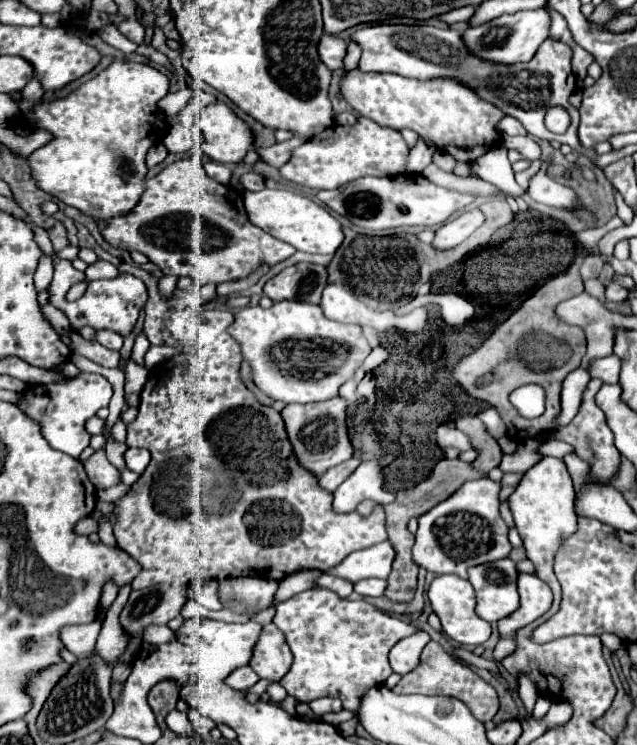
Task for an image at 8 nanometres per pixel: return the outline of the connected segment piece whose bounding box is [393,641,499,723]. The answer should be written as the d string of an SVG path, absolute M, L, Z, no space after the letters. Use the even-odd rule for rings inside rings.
M429 641L421 653L421 661L419 665L401 677L401 681L393 687L395 693L423 693L423 695L447 695L447 697L455 697L459 701L463 701L469 711L473 713L473 717L477 721L491 721L493 715L499 709L499 701L497 701L497 693L495 689L485 683L469 665L461 663L459 659L455 659L453 655L449 655L439 643Z

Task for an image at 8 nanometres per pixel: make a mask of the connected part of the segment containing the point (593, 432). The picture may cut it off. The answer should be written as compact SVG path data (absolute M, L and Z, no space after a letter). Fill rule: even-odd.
M591 379L583 391L583 401L581 401L581 407L579 407L579 413L575 415L575 419L557 431L557 439L569 443L573 449L575 449L575 455L581 457L583 461L589 463L589 475L593 481L599 481L599 483L611 483L617 473L619 473L619 465L621 465L621 455L617 451L617 447L613 445L613 433L611 429L607 427L607 421L605 421L605 413L595 405L595 393L599 391L603 383L599 379Z

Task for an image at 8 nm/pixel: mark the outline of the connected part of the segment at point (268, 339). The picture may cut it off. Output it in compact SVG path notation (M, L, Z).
M297 301L273 303L269 309L245 307L235 313L235 321L227 331L241 345L243 361L251 365L253 383L267 397L283 403L333 399L339 387L353 379L357 367L371 353L371 345L359 325L337 325L323 317L319 305Z

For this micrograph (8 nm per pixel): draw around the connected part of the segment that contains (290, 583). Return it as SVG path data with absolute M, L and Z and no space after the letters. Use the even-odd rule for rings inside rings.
M305 570L291 574L290 576L281 580L279 582L278 590L273 599L273 603L271 603L272 605L270 605L269 607L275 607L277 603L285 601L289 599L289 597L313 588L315 581L321 576L321 574L322 572L319 570Z

